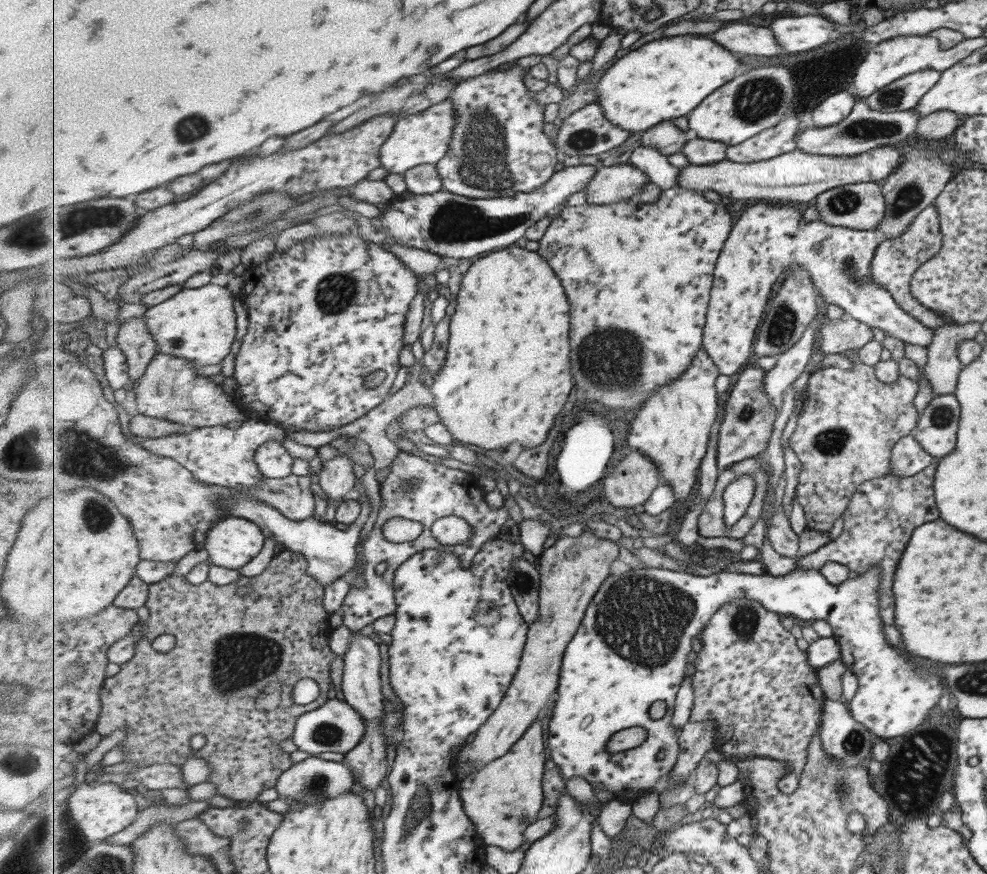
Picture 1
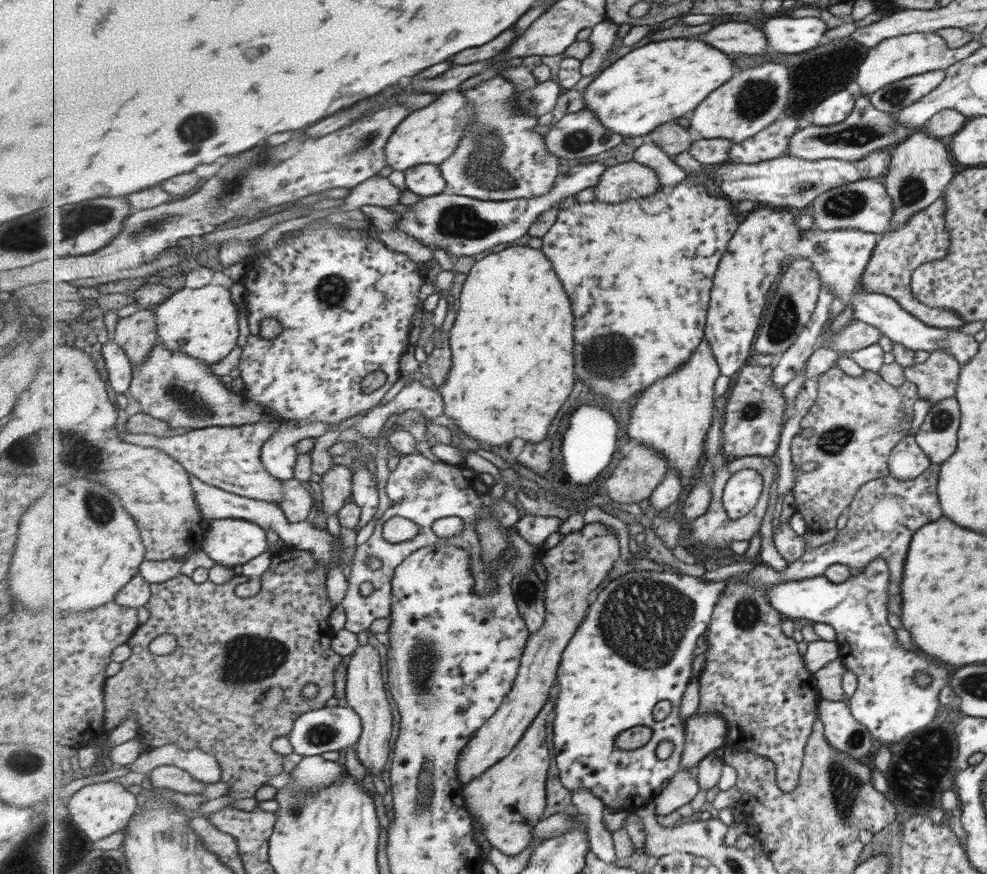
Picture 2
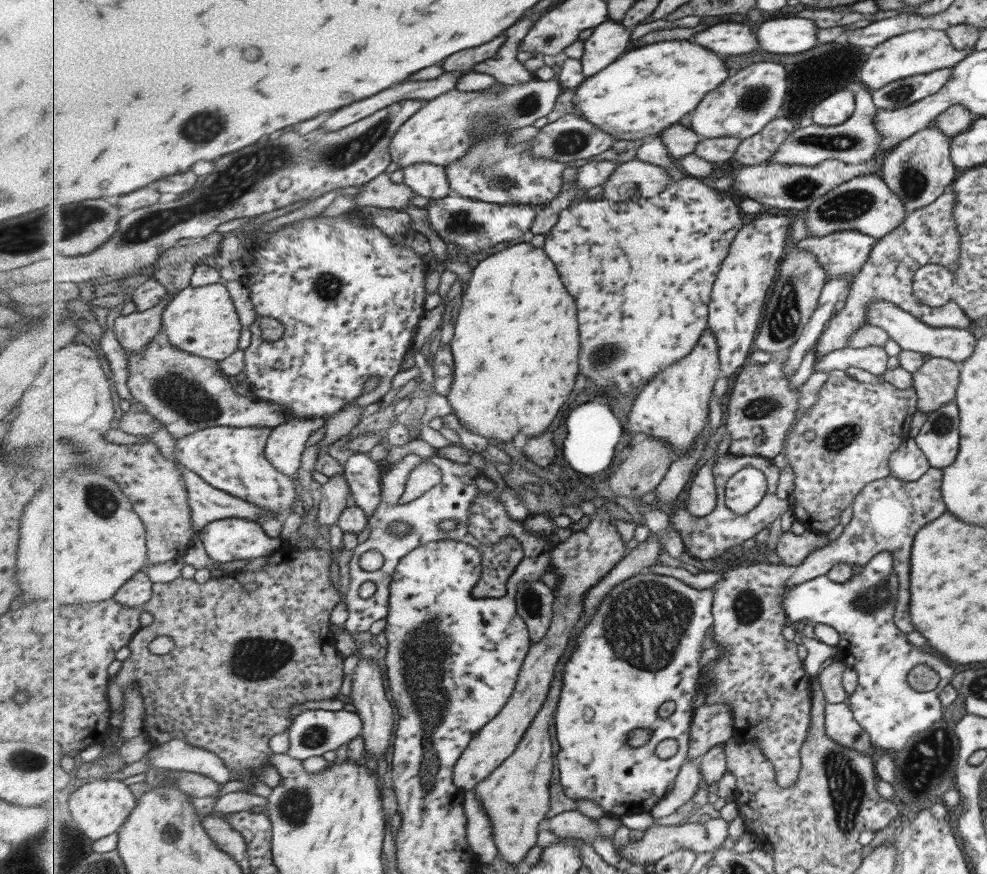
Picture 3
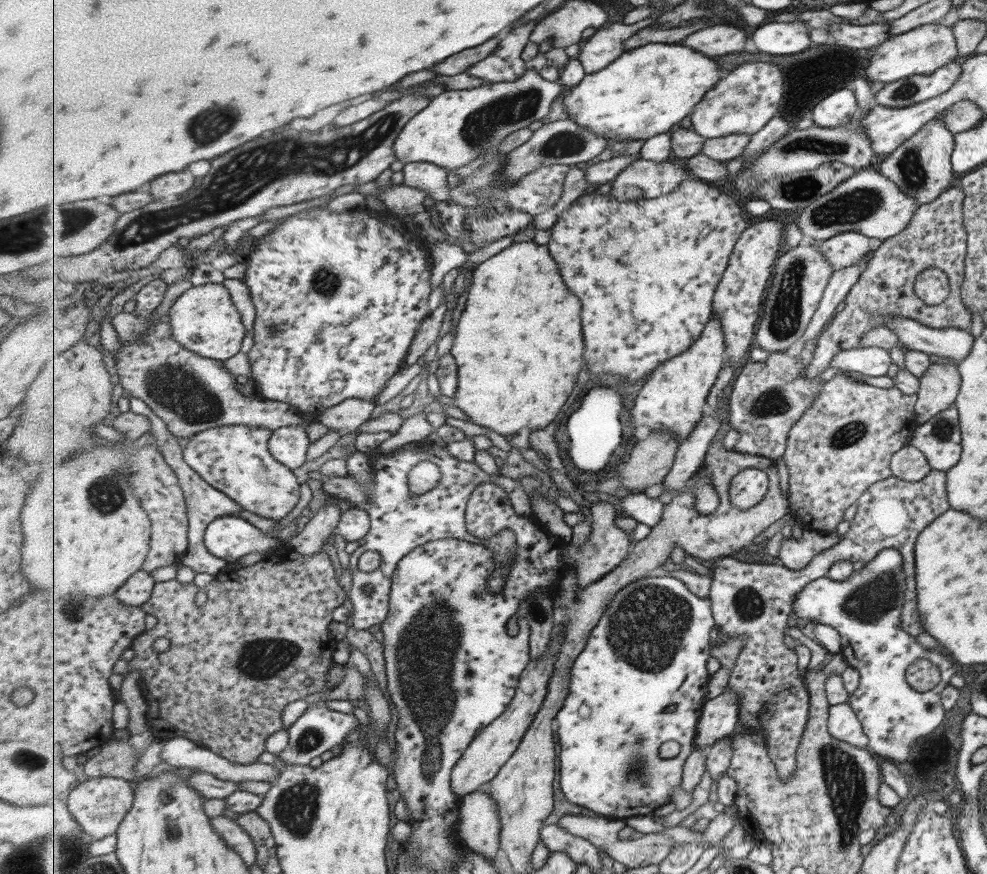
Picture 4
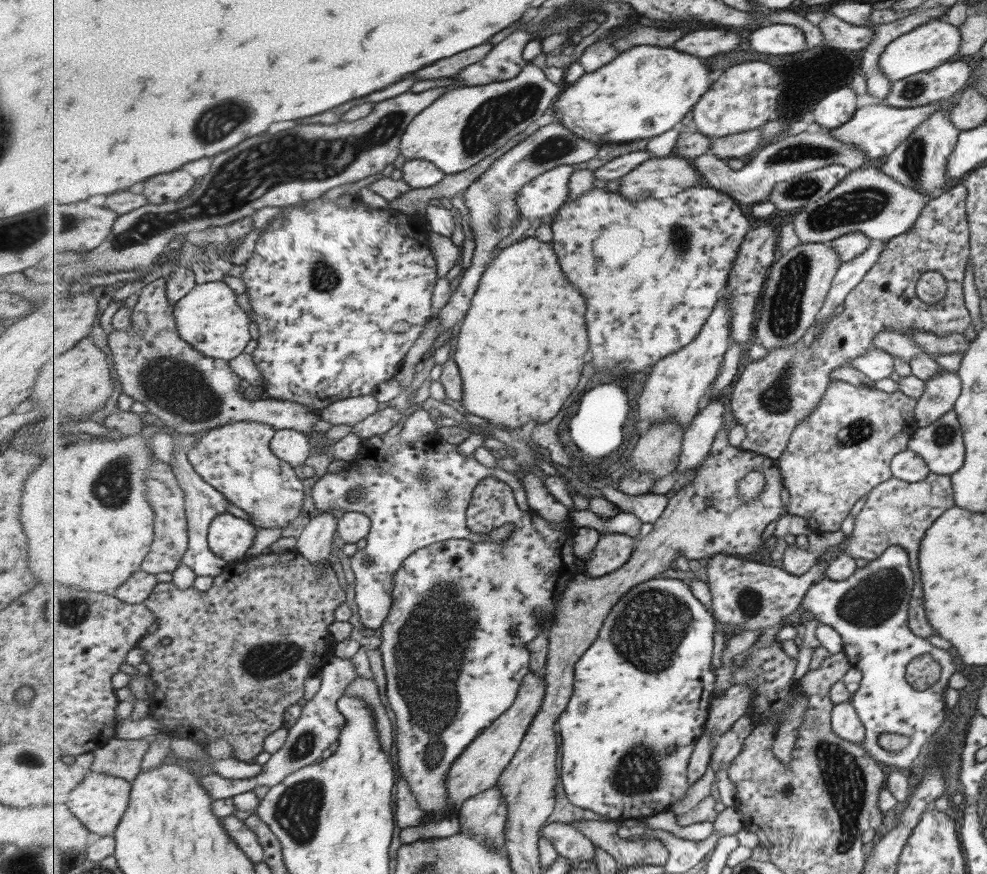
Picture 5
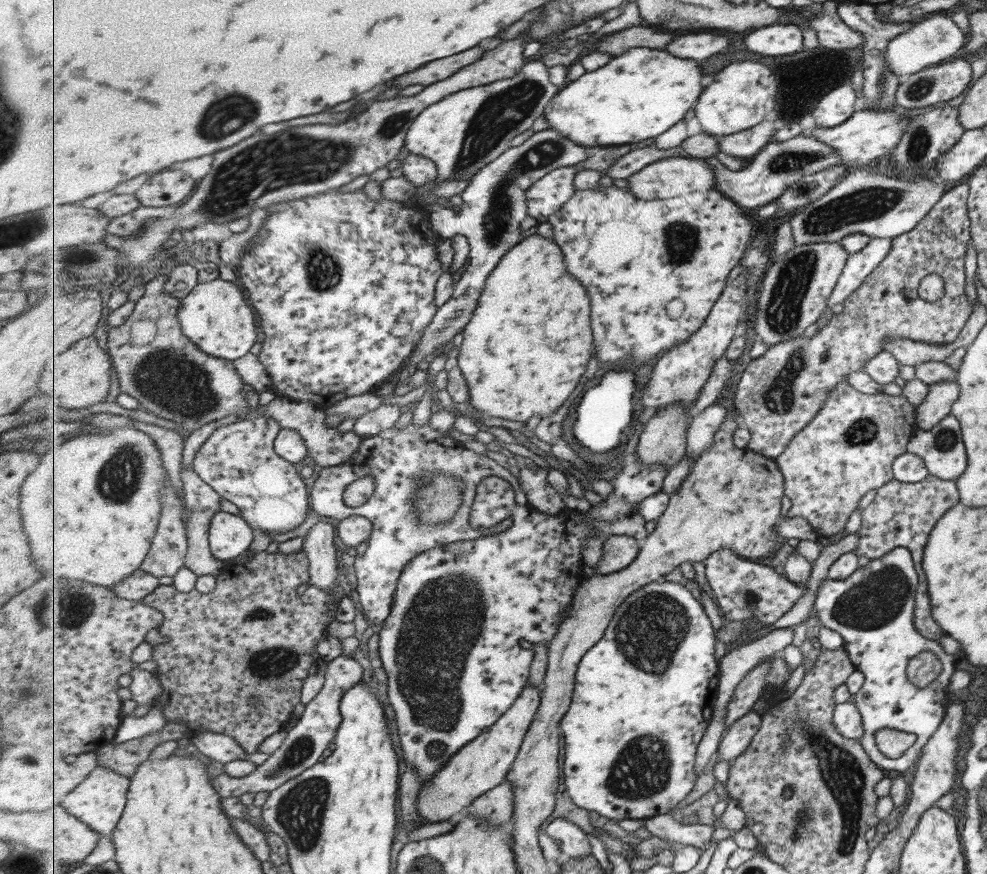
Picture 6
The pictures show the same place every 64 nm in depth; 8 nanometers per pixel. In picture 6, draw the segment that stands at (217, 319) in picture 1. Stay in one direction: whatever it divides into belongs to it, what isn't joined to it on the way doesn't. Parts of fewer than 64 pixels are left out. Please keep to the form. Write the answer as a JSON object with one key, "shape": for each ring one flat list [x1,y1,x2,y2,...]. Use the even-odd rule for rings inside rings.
{"shape":[[219,278,199,283,182,300,178,318,182,322,184,334,191,338,191,341,195,341,203,351,216,358,233,361,247,357,259,340,259,319,240,283]]}

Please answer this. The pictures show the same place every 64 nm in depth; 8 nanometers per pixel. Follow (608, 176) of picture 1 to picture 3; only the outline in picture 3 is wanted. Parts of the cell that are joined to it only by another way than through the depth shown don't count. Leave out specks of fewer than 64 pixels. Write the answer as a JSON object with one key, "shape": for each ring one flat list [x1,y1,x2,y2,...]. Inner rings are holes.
{"shape":[[639,159,619,164,603,184,600,198,613,202,636,202,661,194,673,183,673,175,663,166]]}

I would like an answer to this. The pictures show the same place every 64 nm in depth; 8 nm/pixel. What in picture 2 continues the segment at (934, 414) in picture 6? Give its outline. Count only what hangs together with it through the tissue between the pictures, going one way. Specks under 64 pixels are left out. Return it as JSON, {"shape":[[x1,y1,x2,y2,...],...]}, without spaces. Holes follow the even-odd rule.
{"shape":[[942,351,929,353,923,363,903,368,905,380,916,386,918,398,935,404,954,396,960,364]]}

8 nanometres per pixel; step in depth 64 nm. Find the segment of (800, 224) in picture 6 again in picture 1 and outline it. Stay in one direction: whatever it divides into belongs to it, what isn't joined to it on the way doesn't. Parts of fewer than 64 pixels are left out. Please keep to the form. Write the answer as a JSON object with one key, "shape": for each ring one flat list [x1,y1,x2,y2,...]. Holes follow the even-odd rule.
{"shape":[[876,181,860,182,836,186,827,189,814,198,813,206,819,212,819,219,827,226,850,227,853,230,875,231,877,224,883,220,885,199,881,195,880,185]]}

